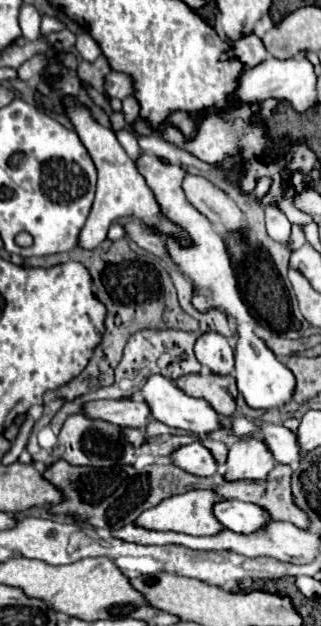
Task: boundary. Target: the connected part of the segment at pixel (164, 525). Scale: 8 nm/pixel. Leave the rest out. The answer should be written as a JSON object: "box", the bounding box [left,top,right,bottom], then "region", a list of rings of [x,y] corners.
{"box":[135,490,225,536],"region":[[[189,490],[185,494],[177,494],[177,496],[163,500],[161,504],[157,504],[151,510],[145,510],[135,522],[149,530],[173,530],[173,532],[185,532],[191,536],[215,536],[217,532],[221,532],[221,528],[225,528],[213,516],[213,504],[217,504],[217,500],[223,500],[223,498],[217,496],[215,492]]]}

